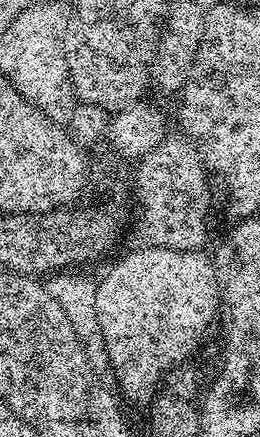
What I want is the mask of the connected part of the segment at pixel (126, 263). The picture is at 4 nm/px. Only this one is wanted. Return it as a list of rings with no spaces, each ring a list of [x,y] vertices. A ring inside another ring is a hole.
[[[137,246],[130,254],[123,255],[106,272],[105,279],[102,277],[98,281],[95,292],[95,312],[99,312],[99,328],[103,328],[103,344],[111,360],[113,380],[120,397],[126,403],[152,402],[165,375],[196,352],[201,337],[208,332],[212,322],[214,325],[220,308],[217,273],[208,253],[162,246]]]

